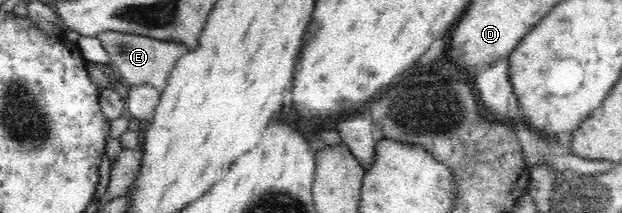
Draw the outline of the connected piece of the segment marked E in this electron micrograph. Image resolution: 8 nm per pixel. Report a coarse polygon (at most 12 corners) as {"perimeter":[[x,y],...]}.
{"perimeter":[[108,31],[97,38],[124,85],[164,92],[180,43]]}

